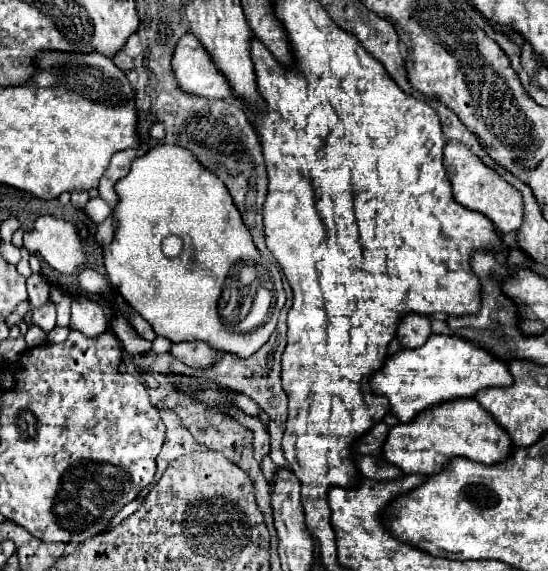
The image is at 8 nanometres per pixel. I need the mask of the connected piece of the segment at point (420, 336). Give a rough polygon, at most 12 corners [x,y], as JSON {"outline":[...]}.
{"outline":[[405,314],[397,326],[403,348],[419,348],[431,334],[421,314]]}

